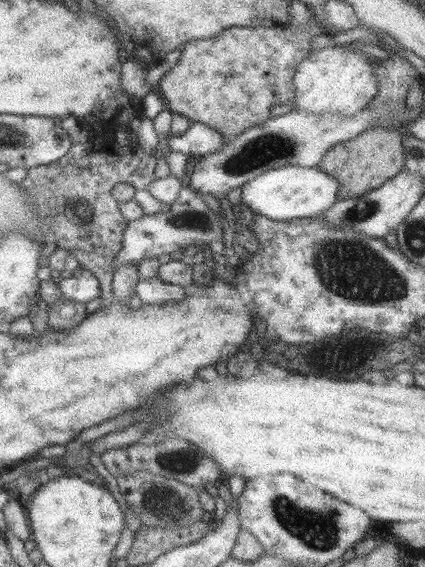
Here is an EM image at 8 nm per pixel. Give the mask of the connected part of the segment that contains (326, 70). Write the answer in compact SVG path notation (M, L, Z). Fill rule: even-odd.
M328 47L318 51L312 51L297 66L296 74L292 77L291 83L294 87L294 96L292 102L294 109L298 112L306 112L313 116L323 116L328 112L330 114L339 114L339 116L352 116L360 109L371 103L372 98L378 92L378 85L372 75L372 62L361 52L355 52L352 48L346 49L342 47Z

